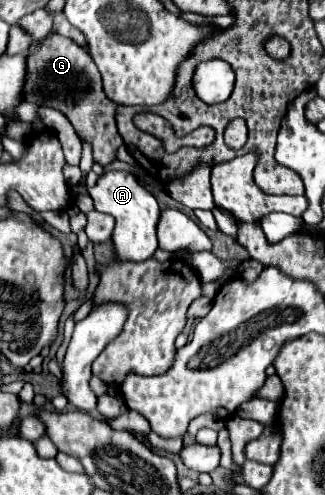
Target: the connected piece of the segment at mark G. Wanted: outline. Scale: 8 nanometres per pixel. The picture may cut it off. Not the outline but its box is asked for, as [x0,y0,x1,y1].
[23,36,123,166]

